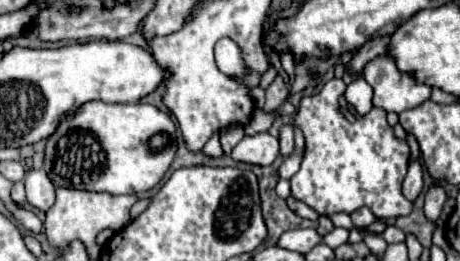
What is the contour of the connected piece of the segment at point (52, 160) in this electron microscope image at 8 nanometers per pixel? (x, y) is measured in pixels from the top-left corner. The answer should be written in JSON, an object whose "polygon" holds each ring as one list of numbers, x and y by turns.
{"polygon":[[101,100,85,102,73,116,61,120,57,130,45,142,45,172,53,186,69,186,75,190,107,192,113,196,141,194,159,184,169,170,177,152,177,134,173,120,151,104,107,104]]}

